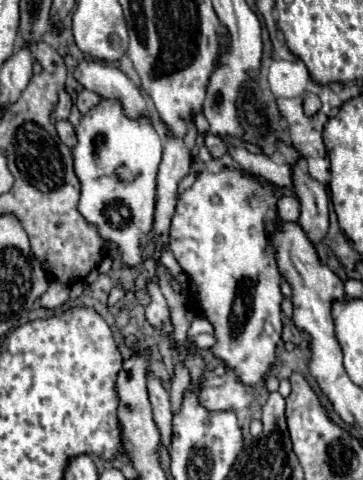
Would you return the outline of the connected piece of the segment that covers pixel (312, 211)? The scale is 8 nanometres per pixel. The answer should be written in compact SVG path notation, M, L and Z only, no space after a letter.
M306 158L292 166L294 188L300 200L300 226L312 244L324 240L328 230L328 194L326 188L308 174Z

